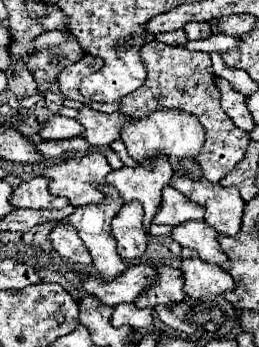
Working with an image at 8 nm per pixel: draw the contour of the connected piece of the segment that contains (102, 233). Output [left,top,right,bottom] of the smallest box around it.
[68,185,128,279]

